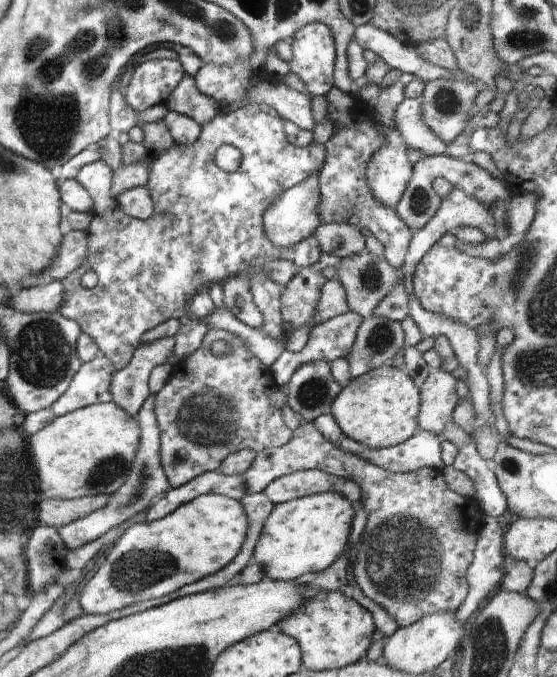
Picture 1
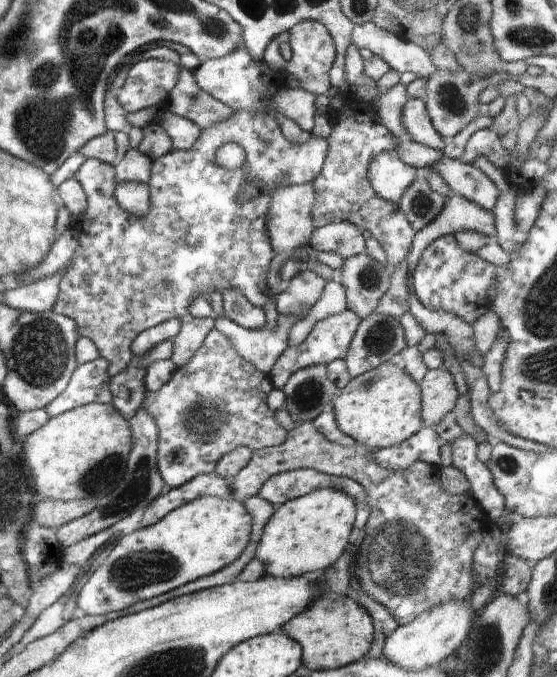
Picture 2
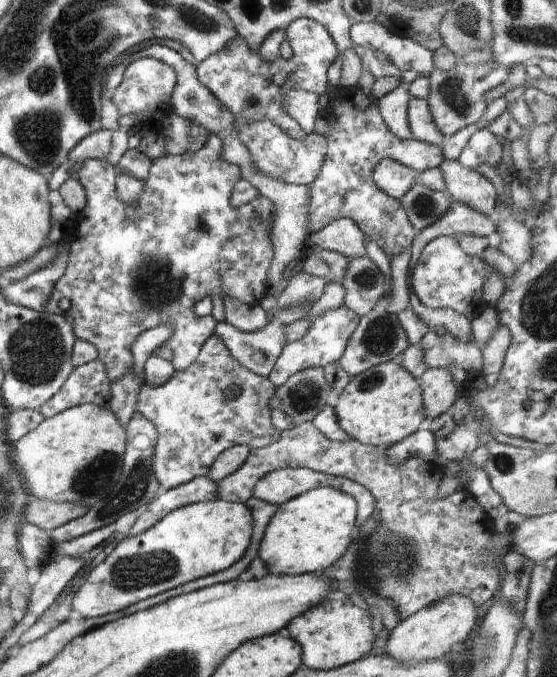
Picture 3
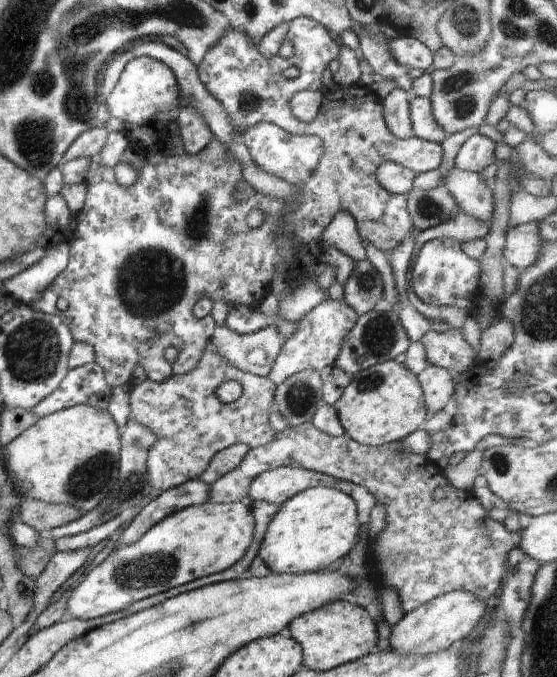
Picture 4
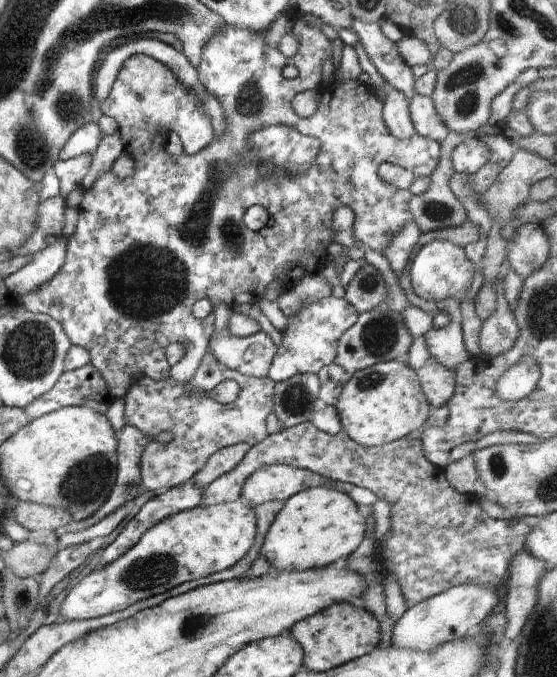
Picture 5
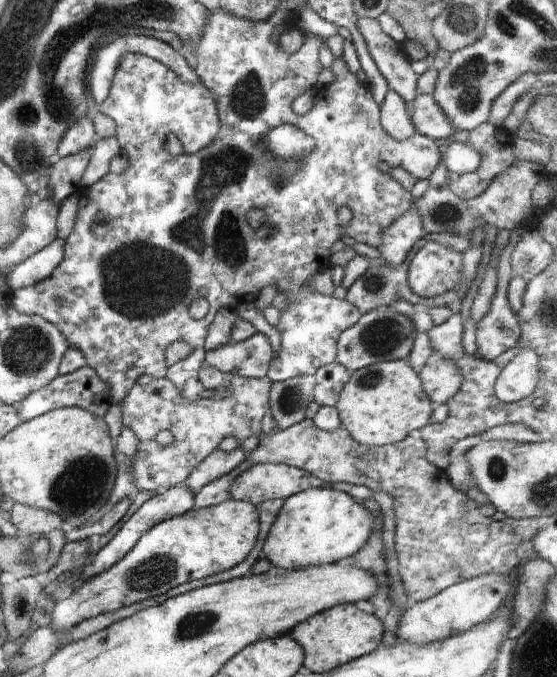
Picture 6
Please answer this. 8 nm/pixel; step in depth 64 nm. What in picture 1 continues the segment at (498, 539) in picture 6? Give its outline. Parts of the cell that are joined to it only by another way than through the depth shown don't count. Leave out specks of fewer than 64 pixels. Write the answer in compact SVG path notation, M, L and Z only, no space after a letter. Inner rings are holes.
M302 422L293 430L290 442L284 446L264 449L256 454L252 466L242 475L247 482L247 492L250 493L262 493L277 478L310 469L353 480L360 487L367 521L362 541L354 548L350 569L362 592L372 602L379 604L399 627L410 626L424 615L432 613L454 614L464 602L469 593L467 570L473 559L484 513L475 498L450 490L439 469L424 467L407 473L391 473L358 455L334 446L313 422Z

